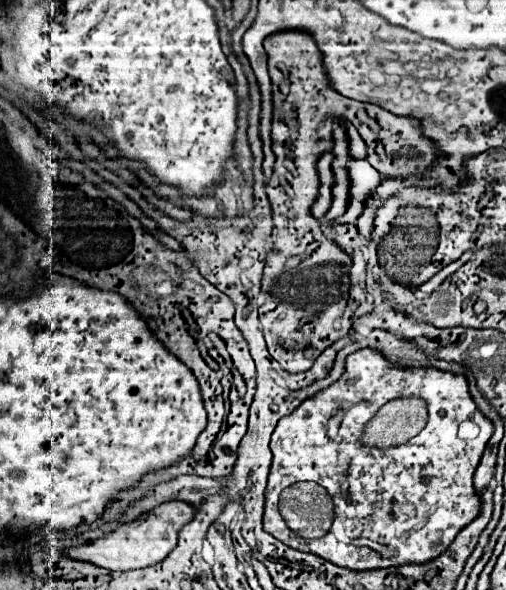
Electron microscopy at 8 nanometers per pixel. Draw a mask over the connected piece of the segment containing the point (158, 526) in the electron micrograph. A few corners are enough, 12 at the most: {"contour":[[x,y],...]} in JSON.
{"contour":[[165,502],[71,558],[107,570],[167,558],[195,506]]}

